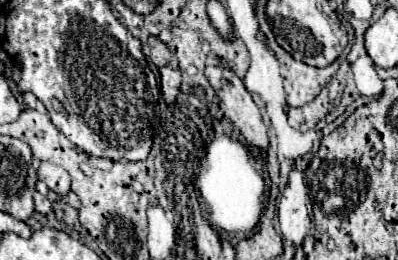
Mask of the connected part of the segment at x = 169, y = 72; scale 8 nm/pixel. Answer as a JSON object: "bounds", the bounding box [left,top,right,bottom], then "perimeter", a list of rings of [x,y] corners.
{"bounds":[160,67,180,103],"perimeter":[[[164,67],[164,69],[160,69],[160,77],[161,93],[164,95],[166,103],[174,103],[178,89],[180,89],[180,71],[172,69],[172,67]]]}

